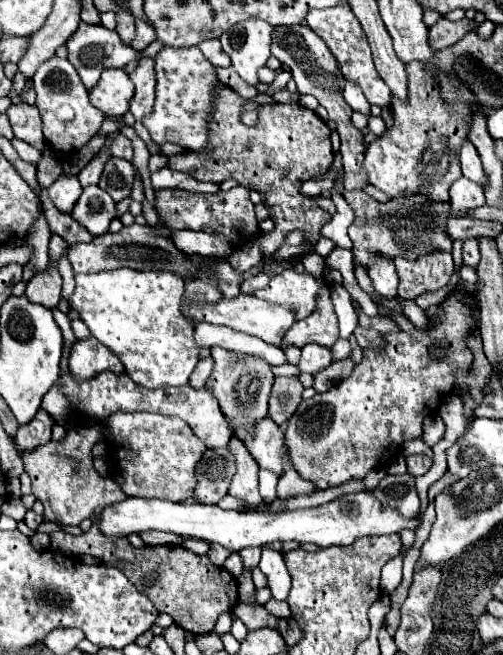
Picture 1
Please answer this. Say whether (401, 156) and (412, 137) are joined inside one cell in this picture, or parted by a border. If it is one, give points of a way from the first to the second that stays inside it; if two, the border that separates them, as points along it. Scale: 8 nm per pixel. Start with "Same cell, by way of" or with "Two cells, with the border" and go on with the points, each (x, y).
Same cell, by way of (417, 149)

